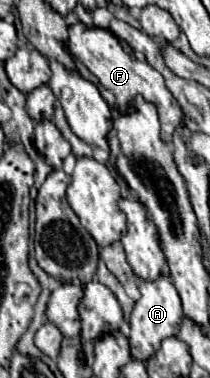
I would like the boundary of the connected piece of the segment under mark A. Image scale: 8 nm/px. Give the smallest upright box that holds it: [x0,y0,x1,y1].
[129,275,183,361]

